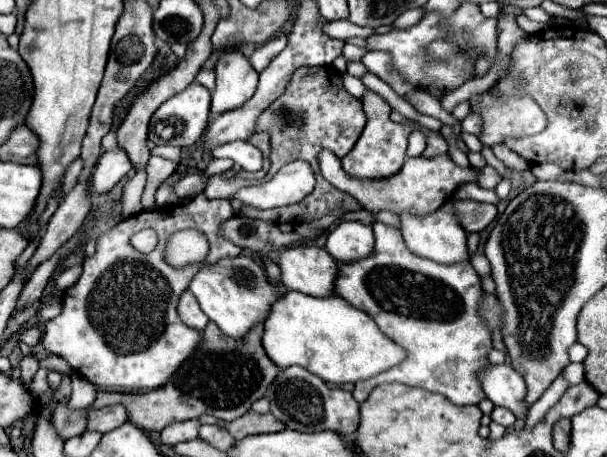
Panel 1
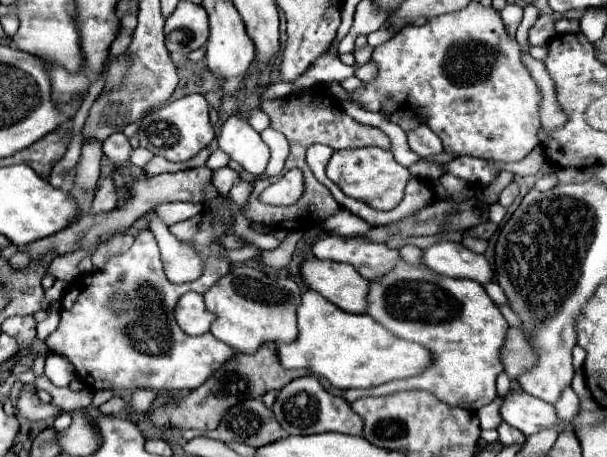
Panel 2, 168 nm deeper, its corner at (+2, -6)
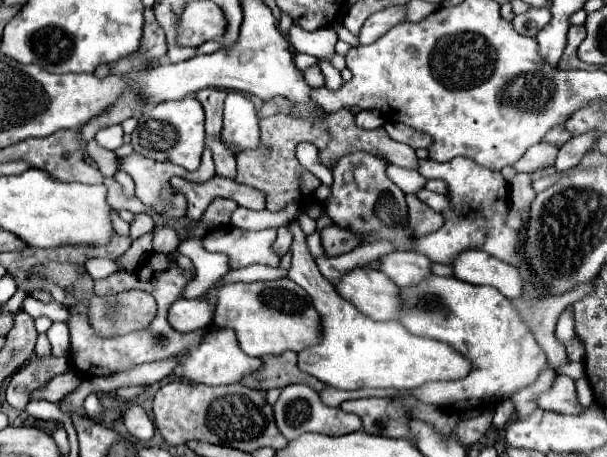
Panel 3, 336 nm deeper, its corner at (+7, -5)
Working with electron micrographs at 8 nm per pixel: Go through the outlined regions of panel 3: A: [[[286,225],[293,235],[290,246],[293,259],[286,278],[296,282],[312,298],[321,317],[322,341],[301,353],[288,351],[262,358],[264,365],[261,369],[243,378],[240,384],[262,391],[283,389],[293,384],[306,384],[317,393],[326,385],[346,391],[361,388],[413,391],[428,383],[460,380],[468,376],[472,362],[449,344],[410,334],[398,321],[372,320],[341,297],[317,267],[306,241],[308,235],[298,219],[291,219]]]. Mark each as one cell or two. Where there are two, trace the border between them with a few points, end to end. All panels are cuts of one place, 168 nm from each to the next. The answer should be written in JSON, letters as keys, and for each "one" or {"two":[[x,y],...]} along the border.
{"A":{"two":[[298,353],[297,365],[325,385]]}}

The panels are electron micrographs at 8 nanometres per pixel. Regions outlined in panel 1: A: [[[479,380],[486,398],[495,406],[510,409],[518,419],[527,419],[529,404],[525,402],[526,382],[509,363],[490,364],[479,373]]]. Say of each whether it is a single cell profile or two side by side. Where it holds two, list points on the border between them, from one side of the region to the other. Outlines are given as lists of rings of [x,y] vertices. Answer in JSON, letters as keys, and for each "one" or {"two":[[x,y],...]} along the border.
{"A":"one"}

